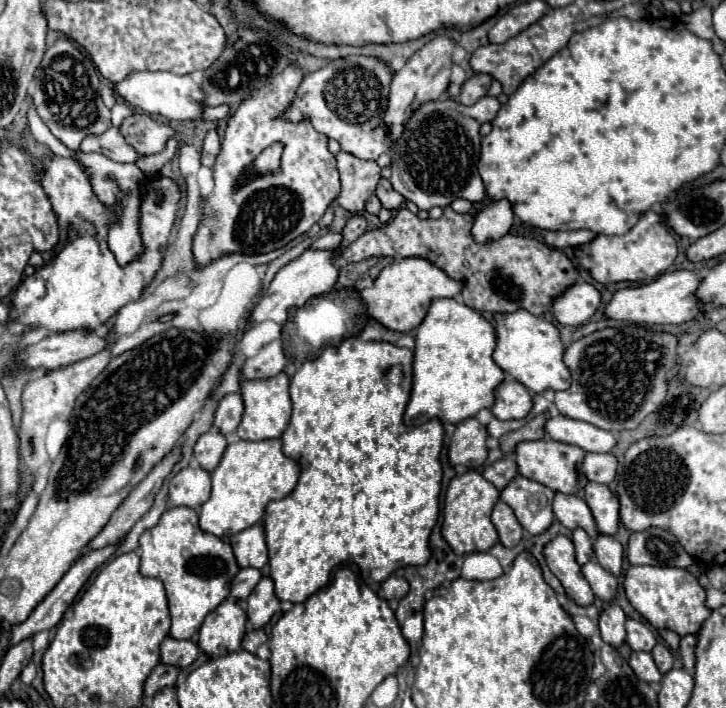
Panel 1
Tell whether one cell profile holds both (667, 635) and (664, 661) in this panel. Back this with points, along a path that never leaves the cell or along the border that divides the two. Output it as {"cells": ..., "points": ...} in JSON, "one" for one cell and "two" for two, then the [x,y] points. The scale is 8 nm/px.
{"cells":"two","points":[[659,640],[662,640],[664,643],[666,643],[666,645],[668,645],[670,649],[672,649],[674,659]]}

